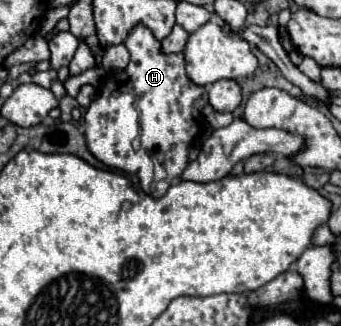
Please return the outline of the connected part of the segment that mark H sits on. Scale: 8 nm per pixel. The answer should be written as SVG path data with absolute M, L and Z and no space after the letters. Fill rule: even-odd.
M134 28L132 36L128 36L124 44L130 52L130 64L126 70L116 72L104 82L98 98L84 114L85 140L88 140L86 144L94 158L110 168L136 174L142 190L152 198L160 198L170 188L172 180L188 166L188 148L198 136L198 120L202 108L208 104L208 96L202 86L188 80L184 72L184 54L164 56L164 52L160 52L160 42L152 32L148 32L148 28ZM124 98L134 98L132 104L136 104L140 112L140 142L144 152L132 150L134 138L124 140ZM148 154L154 154L154 158L164 166L168 174L166 180L158 184L152 182L152 160Z

